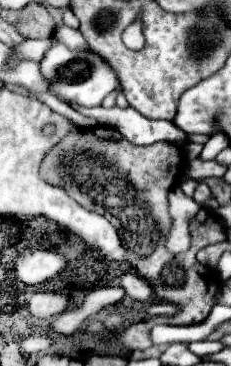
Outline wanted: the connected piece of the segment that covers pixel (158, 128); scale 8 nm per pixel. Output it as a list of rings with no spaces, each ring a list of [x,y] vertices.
[[[74,106],[74,109],[87,117],[98,120],[100,125],[116,128],[120,134],[124,134],[126,140],[134,144],[154,144],[158,140],[174,142],[182,140],[186,142],[186,134],[170,120],[152,120],[142,116],[134,108],[104,108],[103,106],[86,108]]]

